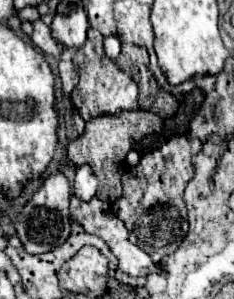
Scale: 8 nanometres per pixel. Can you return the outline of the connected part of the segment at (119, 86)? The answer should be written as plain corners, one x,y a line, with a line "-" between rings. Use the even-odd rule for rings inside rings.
95,29
87,32
86,44
78,48
72,58
80,68
80,82
72,90
72,102
84,122
104,116
104,114
120,114
124,110
138,110
138,86
136,82
118,68
114,60
110,60
102,46
102,34

